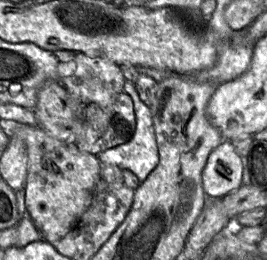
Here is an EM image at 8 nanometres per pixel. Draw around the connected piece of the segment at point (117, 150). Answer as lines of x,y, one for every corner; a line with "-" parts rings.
125,80
123,91
132,99
136,129
132,139
97,155
100,163
117,165
132,171
142,183
159,163
153,119
150,109
140,99
134,83

